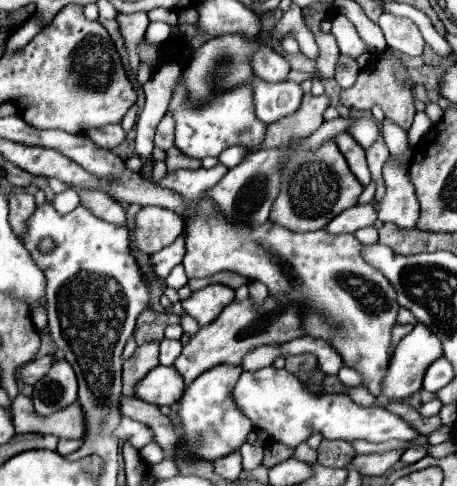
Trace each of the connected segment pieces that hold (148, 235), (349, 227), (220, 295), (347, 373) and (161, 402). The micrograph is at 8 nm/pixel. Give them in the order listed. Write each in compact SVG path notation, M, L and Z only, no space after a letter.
M144 206L136 214L134 246L144 254L154 254L168 244L172 244L184 230L184 220L180 214L166 208Z
M364 204L364 206L352 206L348 210L344 210L342 214L338 214L328 226L326 232L338 236L338 234L354 234L356 230L364 228L364 226L372 226L376 222L376 210L372 204Z
M210 284L198 292L192 292L190 298L182 300L182 308L186 310L186 314L196 318L200 326L208 326L232 300L234 300L232 288L222 284Z
M342 366L342 368L340 368L340 372L338 372L338 378L340 378L340 382L342 382L346 388L364 386L362 376L360 376L354 368L346 368L346 366Z
M156 366L136 388L138 398L156 406L172 406L184 392L186 384L174 366Z

